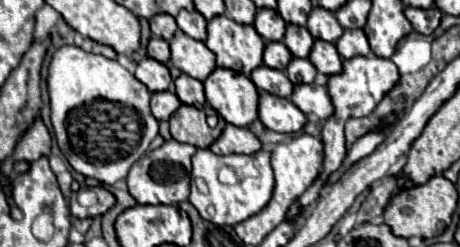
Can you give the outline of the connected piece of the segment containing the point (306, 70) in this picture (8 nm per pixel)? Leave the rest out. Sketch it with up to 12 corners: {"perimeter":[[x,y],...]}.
{"perimeter":[[293,57],[287,77],[299,83],[315,81],[315,67],[309,59]]}

